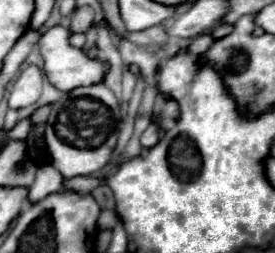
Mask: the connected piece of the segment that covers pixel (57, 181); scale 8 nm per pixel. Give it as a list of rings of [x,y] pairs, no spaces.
[[[39,163],[37,165],[37,173],[35,173],[35,181],[29,187],[29,195],[27,197],[29,197],[31,203],[37,203],[43,197],[59,191],[61,183],[63,183],[63,177],[51,163]]]

